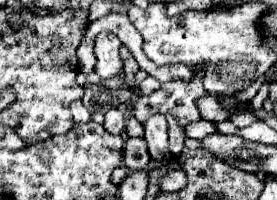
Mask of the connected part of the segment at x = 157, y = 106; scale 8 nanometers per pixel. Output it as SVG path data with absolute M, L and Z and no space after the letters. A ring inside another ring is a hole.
M195 68L191 80L179 80L179 78L175 78L175 80L169 80L169 82L161 84L161 88L155 90L153 94L149 94L149 96L139 96L139 98L133 102L133 110L131 110L131 112L133 112L133 116L135 116L139 122L147 122L151 116L163 114L163 116L167 118L167 122L169 122L169 148L171 148L171 154L181 154L183 148L185 148L185 126L191 124L191 122L195 122L195 120L201 120L199 108L197 108L197 100L199 100L199 98L203 98L203 96L213 96L213 98L217 98L217 100L227 100L227 98L231 98L231 100L235 100L237 104L249 104L249 102L255 98L255 90L259 90L259 86L261 86L261 84L257 84L257 80L255 80L255 84L251 84L247 90L237 92L237 94L231 94L231 96L229 96L229 94L211 94L211 92L207 92L207 90L203 88L203 68Z

